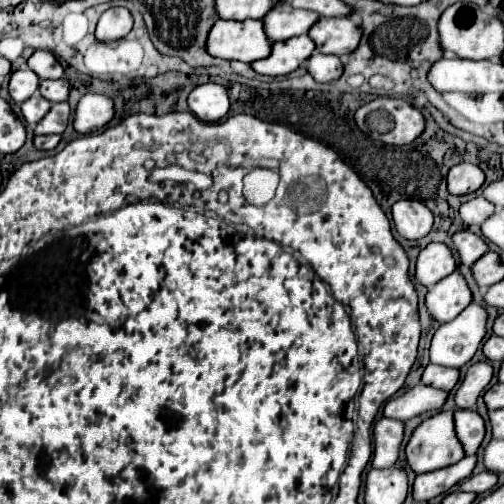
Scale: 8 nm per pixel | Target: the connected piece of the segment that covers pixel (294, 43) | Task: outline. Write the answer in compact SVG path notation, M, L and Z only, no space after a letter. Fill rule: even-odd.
M299 35L287 41L273 43L271 55L259 61L253 61L251 67L259 75L269 75L269 77L279 77L295 71L315 49L315 43L307 35Z

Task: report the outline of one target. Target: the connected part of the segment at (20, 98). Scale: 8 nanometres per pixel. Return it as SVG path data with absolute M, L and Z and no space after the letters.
M21 67L17 71L11 73L11 81L9 81L9 95L11 99L21 105L25 99L29 99L31 95L35 95L39 89L39 77L27 69L27 67Z

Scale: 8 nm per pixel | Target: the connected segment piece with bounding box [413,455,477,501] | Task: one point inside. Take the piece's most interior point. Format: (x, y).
(429, 485)

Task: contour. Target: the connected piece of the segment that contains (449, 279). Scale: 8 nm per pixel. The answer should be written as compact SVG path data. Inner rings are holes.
M459 271L443 277L435 283L425 297L425 305L431 317L439 323L449 323L471 303L471 291Z

